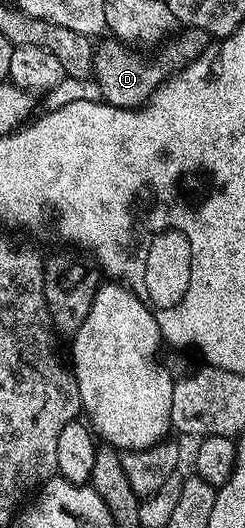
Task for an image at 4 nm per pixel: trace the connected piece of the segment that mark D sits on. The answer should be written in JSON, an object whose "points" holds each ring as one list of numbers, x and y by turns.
{"points":[[185,27,182,32,177,39,177,51,161,51,154,59,136,55,133,52,136,50,112,37,106,38,106,43,98,42,93,48,93,75,101,90,100,98,116,107,141,108,168,76,195,61,195,57,203,54,211,42,211,37,203,29]]}

